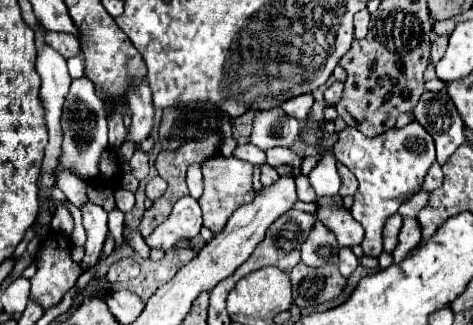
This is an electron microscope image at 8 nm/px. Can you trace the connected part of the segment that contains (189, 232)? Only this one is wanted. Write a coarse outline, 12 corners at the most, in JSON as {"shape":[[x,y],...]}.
{"shape":[[185,196],[147,238],[149,248],[171,250],[201,228],[201,208]]}

